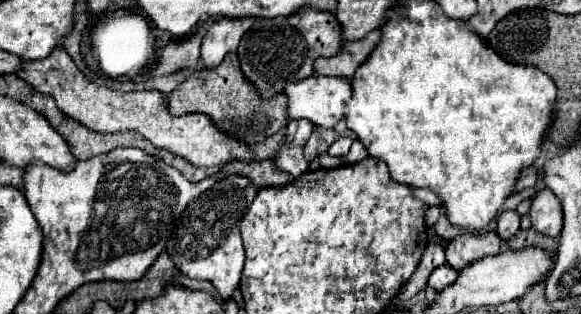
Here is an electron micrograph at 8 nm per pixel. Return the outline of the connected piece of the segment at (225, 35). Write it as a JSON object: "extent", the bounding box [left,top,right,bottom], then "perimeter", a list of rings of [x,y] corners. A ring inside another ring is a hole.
{"extent":[201,18,253,68],"perimeter":[[[223,18],[215,22],[201,44],[201,66],[203,68],[217,68],[221,60],[237,50],[243,34],[253,26],[253,18]]]}

